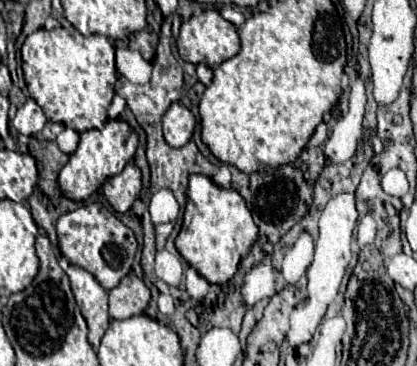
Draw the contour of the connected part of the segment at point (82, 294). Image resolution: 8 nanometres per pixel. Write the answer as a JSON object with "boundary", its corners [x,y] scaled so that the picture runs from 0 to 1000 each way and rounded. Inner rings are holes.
{"boundary":[[[168,724],[158,751],[168,757],[182,828],[211,883],[211,932],[225,954],[235,954],[266,874],[259,866],[259,795],[230,768],[221,746],[187,724]]]}

